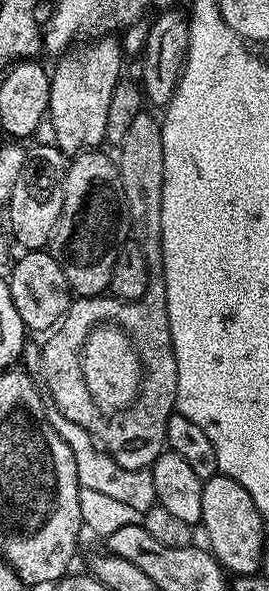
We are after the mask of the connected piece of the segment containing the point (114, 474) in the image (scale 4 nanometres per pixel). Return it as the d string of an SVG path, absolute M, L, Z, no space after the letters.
M54 411L49 414L49 419L52 427L56 427L60 439L64 439L64 443L68 443L68 447L72 447L72 455L76 458L76 475L79 486L100 491L101 494L108 495L109 498L116 499L125 506L135 508L142 514L147 513L156 504L156 486L152 484L149 469L120 467L120 463L116 463L116 459L100 447L93 435L79 423L72 423L72 419L68 419L68 415Z

